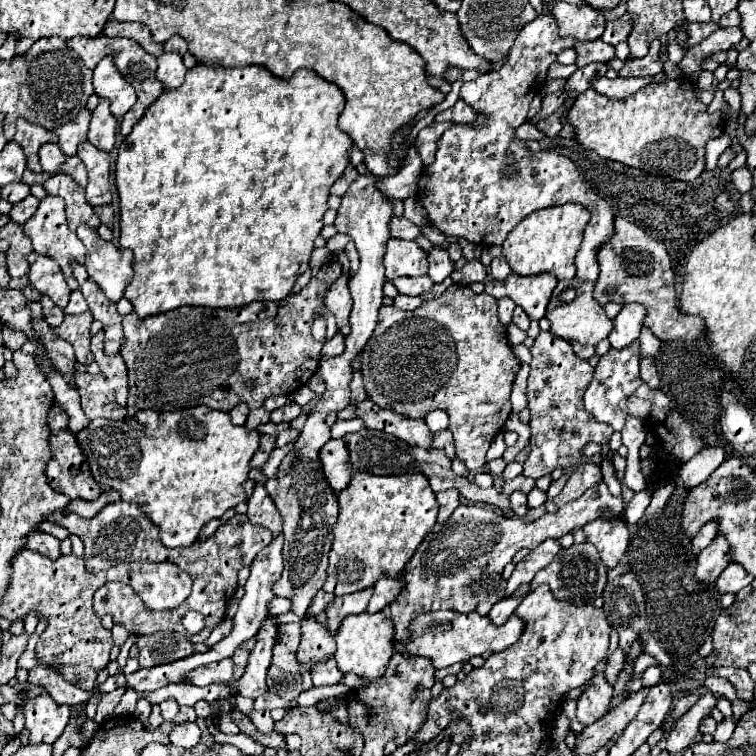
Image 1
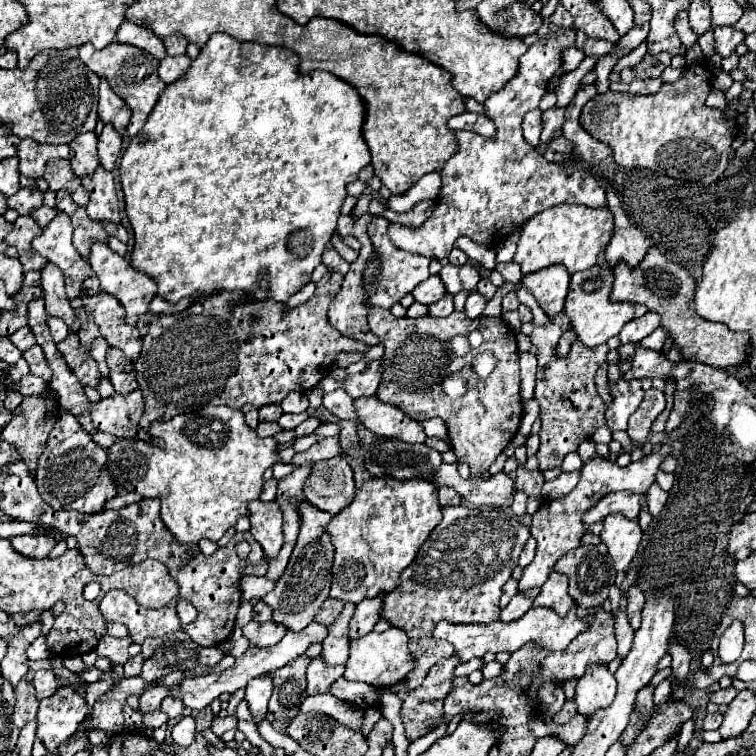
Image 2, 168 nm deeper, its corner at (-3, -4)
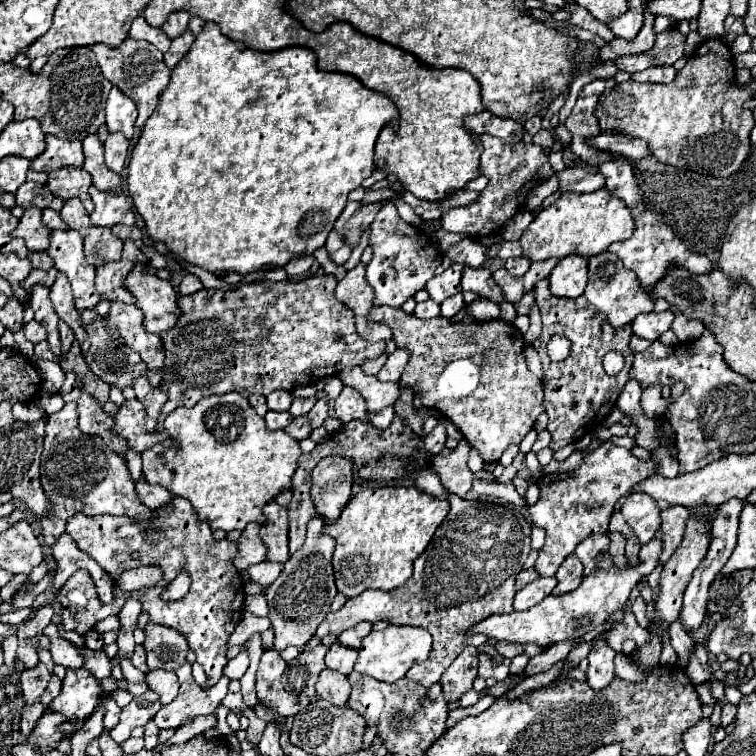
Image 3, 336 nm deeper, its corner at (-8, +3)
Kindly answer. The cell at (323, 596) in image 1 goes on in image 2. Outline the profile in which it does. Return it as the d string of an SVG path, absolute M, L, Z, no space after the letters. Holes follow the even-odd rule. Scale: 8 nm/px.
M327 599L327 601L321 605L315 621L317 621L317 623L323 623L323 625L331 625L331 623L339 617L343 605L345 605L345 603L339 601L339 599Z

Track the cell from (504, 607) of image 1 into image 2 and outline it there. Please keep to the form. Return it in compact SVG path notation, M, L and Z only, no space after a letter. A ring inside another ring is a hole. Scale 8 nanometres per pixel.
M529 589L529 591L521 591L517 593L511 603L501 611L501 621L509 623L509 621L515 621L519 617L523 617L531 607L533 607L533 601L537 597L539 589Z

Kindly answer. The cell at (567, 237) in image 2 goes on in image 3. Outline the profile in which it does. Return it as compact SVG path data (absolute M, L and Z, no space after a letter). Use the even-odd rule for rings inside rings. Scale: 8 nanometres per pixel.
M598 190L598 194L562 194L550 208L544 208L528 224L520 238L520 244L524 256L530 258L530 262L564 258L570 254L592 258L606 252L612 242L630 238L632 230L634 220L628 206L620 198L610 196L608 190Z

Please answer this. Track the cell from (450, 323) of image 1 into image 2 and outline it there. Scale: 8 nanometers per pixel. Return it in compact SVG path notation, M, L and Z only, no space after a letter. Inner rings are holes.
M371 309L369 327L377 337L387 335L387 357L383 357L385 369L377 399L395 405L415 421L441 417L447 423L457 461L469 463L471 475L485 475L491 463L515 437L523 415L519 395L519 351L515 333L509 325L503 319L487 317L471 321L465 311L453 311L445 319L435 319L431 315L397 319L391 311ZM405 343L407 351L399 351ZM451 373L463 373L467 395L439 399L439 385Z

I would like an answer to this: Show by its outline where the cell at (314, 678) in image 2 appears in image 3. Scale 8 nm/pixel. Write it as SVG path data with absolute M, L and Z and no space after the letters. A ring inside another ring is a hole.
M324 668L320 672L320 676L318 676L316 692L318 692L320 698L324 698L328 702L338 704L338 706L344 706L346 700L348 700L348 696L350 696L350 682L338 670Z

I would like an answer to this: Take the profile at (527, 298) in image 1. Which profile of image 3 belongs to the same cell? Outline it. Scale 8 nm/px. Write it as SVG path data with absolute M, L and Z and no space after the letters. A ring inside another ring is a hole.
M574 254L562 258L548 276L550 292L554 296L566 296L566 298L580 296L586 286L586 272L588 272L586 258L578 258Z

